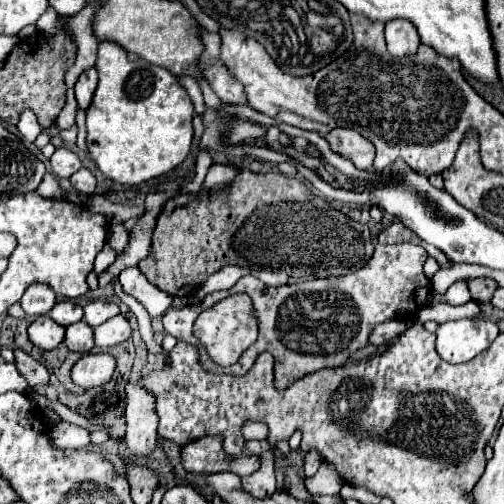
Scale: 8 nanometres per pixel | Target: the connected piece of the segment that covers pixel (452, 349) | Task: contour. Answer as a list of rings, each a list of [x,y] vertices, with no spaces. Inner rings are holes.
[[[486,318],[444,322],[436,330],[436,352],[450,364],[464,364],[484,352],[498,336],[498,326]]]

